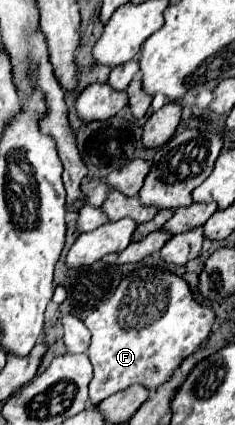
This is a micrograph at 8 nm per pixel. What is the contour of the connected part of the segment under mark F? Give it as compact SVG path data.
M135 269L119 283L109 299L85 319L85 327L91 331L89 359L95 367L89 383L89 403L97 405L101 399L133 383L155 391L161 383L167 383L181 361L193 355L209 337L213 321L213 311L193 299L189 285L181 277L163 269Z

